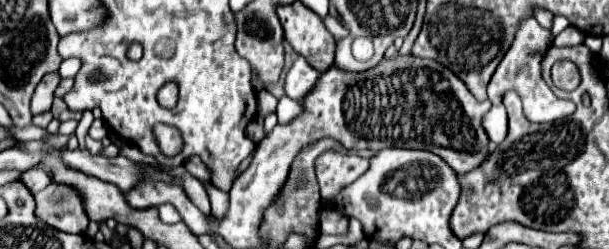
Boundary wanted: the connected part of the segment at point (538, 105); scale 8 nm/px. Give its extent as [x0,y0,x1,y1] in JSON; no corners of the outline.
[487,18,575,122]

